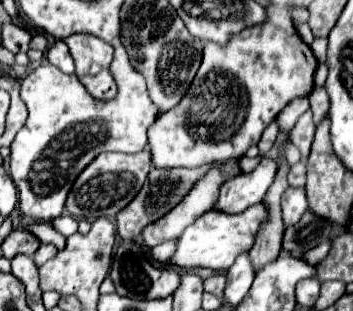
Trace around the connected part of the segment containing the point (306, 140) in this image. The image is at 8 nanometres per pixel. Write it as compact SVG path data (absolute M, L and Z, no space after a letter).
M308 110L306 114L300 116L300 120L296 122L296 126L290 130L290 140L294 142L294 146L302 152L302 158L308 158L310 154L310 146L314 140L314 124L312 124L312 112Z

